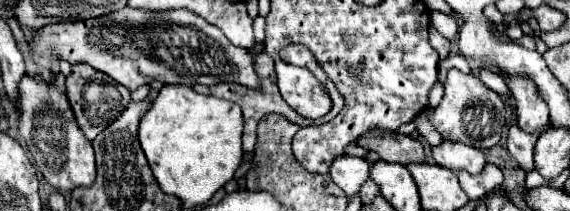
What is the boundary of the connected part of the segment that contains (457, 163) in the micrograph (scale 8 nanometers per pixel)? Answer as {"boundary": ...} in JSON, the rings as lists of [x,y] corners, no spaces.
{"boundary":[[[442,140],[442,144],[432,146],[432,156],[438,166],[444,166],[448,170],[468,170],[472,174],[482,172],[486,164],[484,152],[480,148],[450,140]]]}

